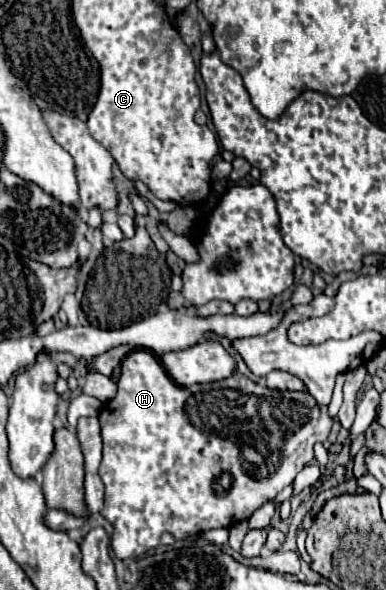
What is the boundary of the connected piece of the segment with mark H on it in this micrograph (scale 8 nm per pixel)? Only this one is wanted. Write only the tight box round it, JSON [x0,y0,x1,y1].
[99,350,332,560]

